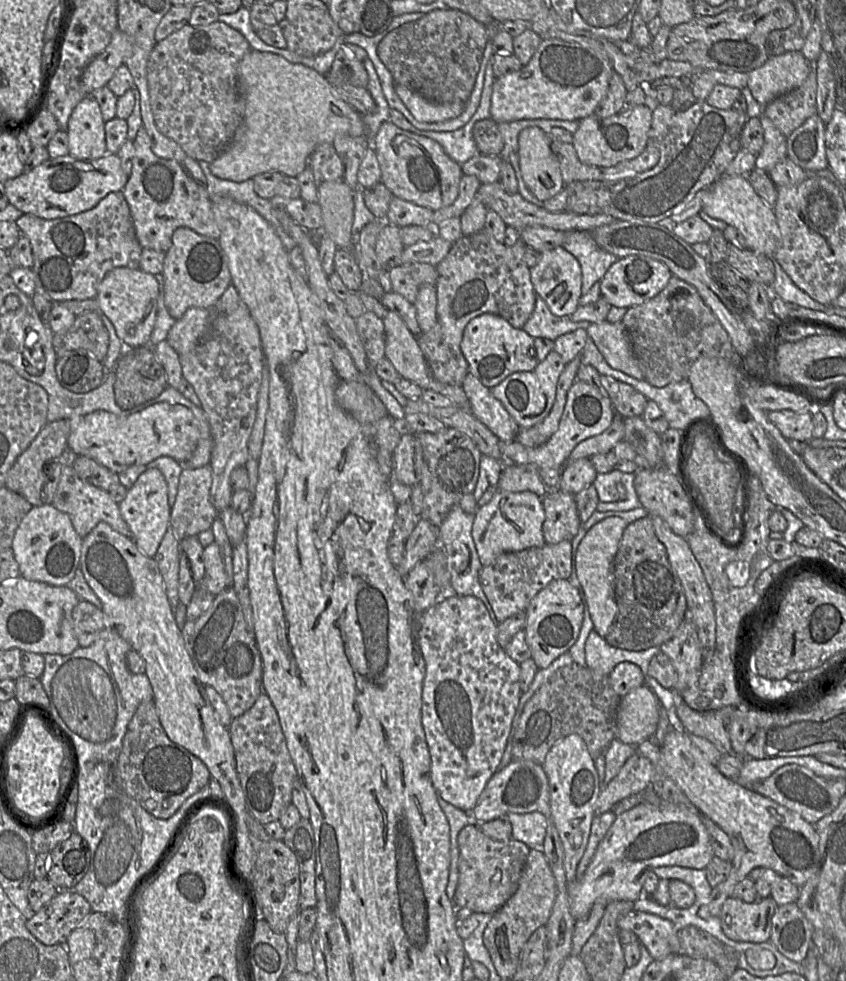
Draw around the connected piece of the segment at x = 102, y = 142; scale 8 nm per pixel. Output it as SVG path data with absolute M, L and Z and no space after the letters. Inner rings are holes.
M93 96L80 101L72 111L66 133L69 154L82 160L95 160L107 154L105 121Z

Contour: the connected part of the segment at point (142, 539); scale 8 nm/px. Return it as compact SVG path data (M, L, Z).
M150 468L139 475L119 504L121 515L127 523L137 548L147 557L153 558L170 522L168 488L166 480L157 468Z

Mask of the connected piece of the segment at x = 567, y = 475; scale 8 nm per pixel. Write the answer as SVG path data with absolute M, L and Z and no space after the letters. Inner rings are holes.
M580 458L572 463L566 463L556 490L575 495L592 485L597 474L590 458Z

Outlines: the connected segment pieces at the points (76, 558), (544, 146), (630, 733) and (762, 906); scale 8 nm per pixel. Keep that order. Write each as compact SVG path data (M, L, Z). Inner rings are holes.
M52 504L33 506L19 524L11 545L20 576L53 586L66 586L80 564L83 538L75 531L67 513Z
M538 127L523 129L518 136L521 176L529 191L544 202L566 187L559 160L552 152L550 138Z
M647 685L631 690L621 698L617 713L615 738L636 747L657 730L661 704Z
M733 895L721 907L724 934L737 942L762 943L770 940L772 918L778 905L773 898L759 898L748 903Z

